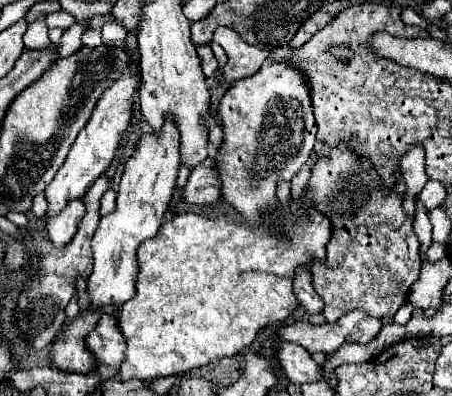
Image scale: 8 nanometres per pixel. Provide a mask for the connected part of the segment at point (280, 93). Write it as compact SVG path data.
M267 62L249 78L235 82L221 100L219 118L223 122L223 146L217 154L217 172L221 180L221 194L223 198L249 222L259 224L263 220L263 212L275 206L277 194L275 186L279 180L291 180L303 162L309 160L309 154L315 144L315 118L311 110L311 94L307 90L305 76L299 72L297 66L287 62Z

